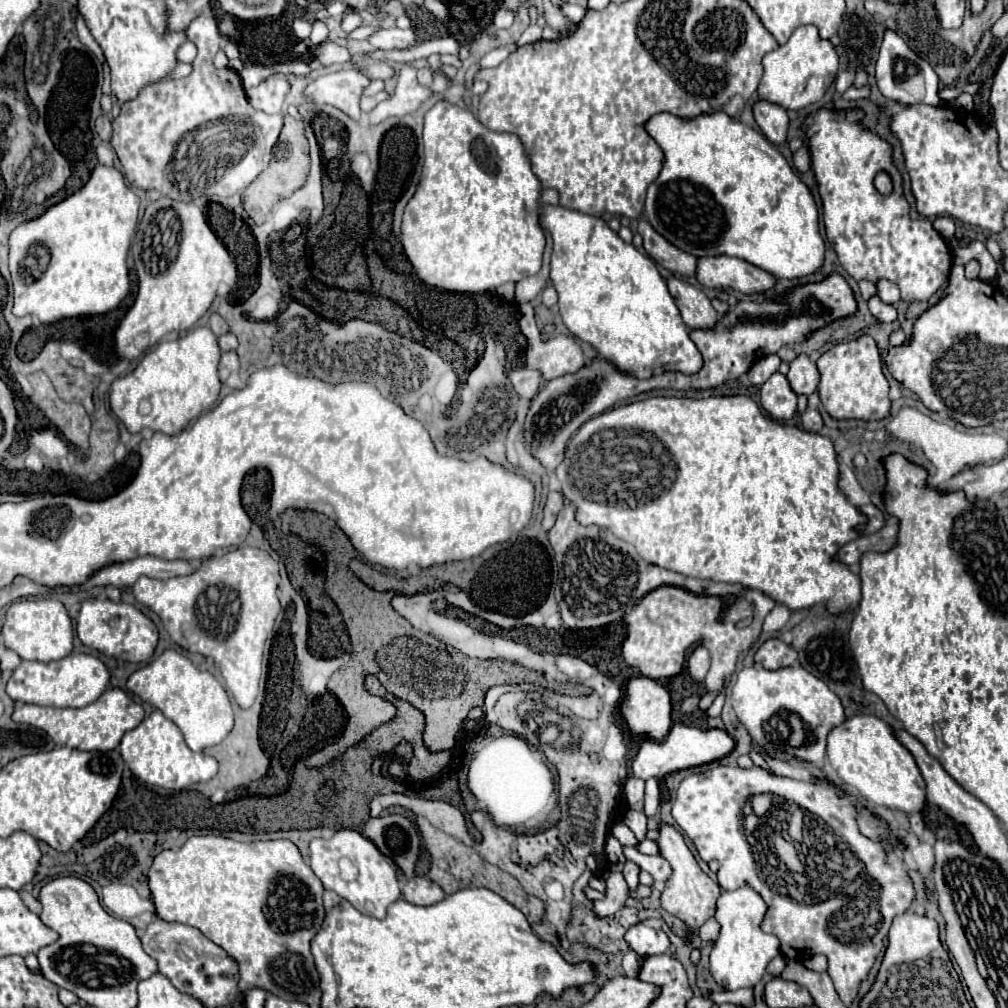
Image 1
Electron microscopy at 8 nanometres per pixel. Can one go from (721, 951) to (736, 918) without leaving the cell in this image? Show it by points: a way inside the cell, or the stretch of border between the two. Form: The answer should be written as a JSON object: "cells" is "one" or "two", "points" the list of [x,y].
{"cells":"one","points":[[732,936]]}

